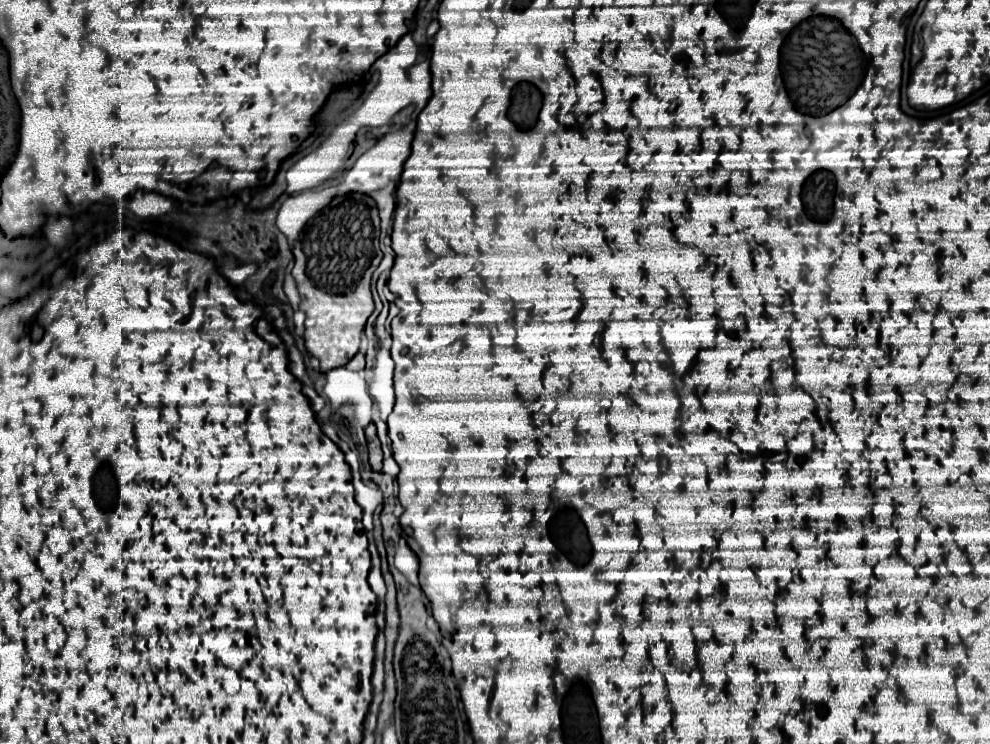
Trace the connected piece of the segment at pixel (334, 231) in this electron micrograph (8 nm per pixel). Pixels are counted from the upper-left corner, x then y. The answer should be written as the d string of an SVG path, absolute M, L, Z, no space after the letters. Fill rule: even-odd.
M349 194L335 200L321 214L317 214L303 236L293 248L295 266L291 270L297 290L301 296L299 310L305 312L305 348L311 356L319 360L319 370L329 372L333 368L345 366L357 352L361 344L361 334L367 318L373 314L371 298L371 274L379 266L383 254L379 250L379 212L373 198L365 194Z

